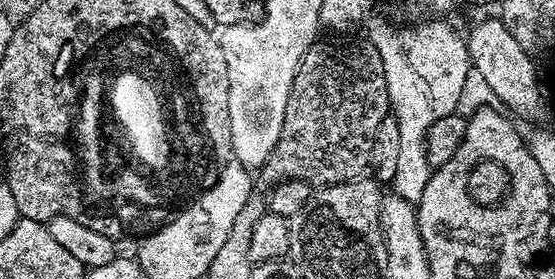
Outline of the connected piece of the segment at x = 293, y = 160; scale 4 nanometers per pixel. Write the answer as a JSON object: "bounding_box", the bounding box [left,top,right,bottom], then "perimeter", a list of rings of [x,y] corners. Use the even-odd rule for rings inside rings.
{"bounding_box":[261,37,390,188],"perimeter":[[[337,37],[334,43],[318,41],[303,53],[303,61],[295,73],[295,81],[291,85],[291,97],[287,97],[287,113],[283,121],[283,133],[279,133],[279,141],[275,149],[268,152],[269,160],[261,171],[261,179],[268,185],[276,185],[288,179],[302,179],[303,182],[312,185],[314,188],[328,187],[330,183],[346,183],[349,179],[355,179],[366,174],[370,166],[371,145],[375,141],[375,129],[379,129],[379,121],[383,121],[385,115],[390,114],[389,94],[387,93],[387,77],[383,73],[383,57],[379,57],[379,49],[375,49],[372,38],[357,39],[358,37]]]}

